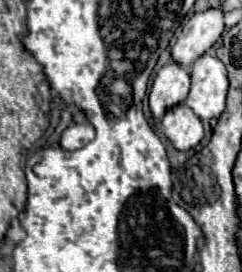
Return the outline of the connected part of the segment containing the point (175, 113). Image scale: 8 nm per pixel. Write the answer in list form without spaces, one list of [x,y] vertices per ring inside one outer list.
[[[178,104],[166,110],[162,118],[162,132],[176,150],[192,150],[204,136],[200,118],[186,104]]]

